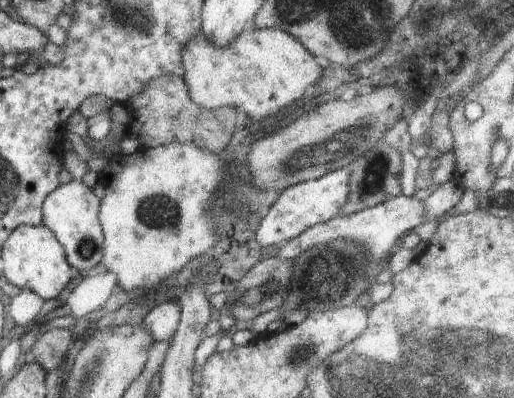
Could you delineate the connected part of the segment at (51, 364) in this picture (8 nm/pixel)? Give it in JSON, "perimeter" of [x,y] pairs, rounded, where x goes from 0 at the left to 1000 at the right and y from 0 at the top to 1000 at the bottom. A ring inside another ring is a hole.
{"perimeter":[[[113,824],[86,839],[78,847],[66,872],[66,902],[74,910],[89,935],[105,932],[105,927],[121,925],[130,882],[140,869],[148,847],[132,824]]]}

